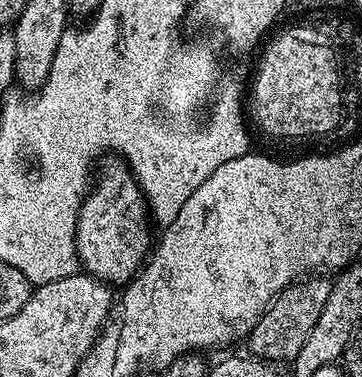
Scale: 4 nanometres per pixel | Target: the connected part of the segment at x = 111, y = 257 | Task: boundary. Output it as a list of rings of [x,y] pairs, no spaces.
[[[120,159],[101,160],[95,170],[90,192],[85,196],[78,211],[76,254],[80,260],[80,269],[87,273],[89,277],[106,281],[112,287],[120,287],[131,281],[140,272],[154,241],[154,233],[152,237],[151,231],[148,230],[148,221],[150,225],[148,203],[145,201],[144,193],[131,169]]]

